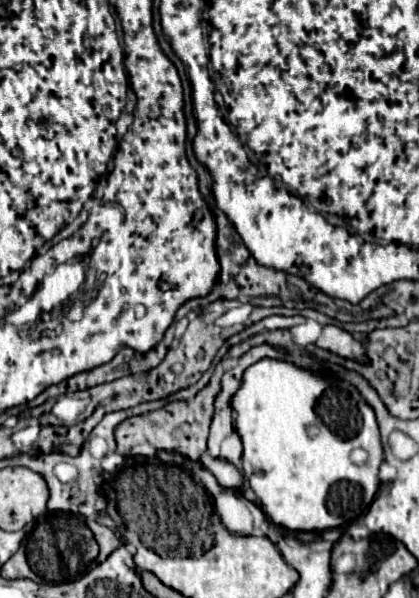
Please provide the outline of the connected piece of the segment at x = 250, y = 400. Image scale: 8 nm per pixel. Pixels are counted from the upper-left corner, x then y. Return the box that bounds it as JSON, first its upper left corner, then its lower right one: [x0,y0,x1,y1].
[232,359,384,531]

